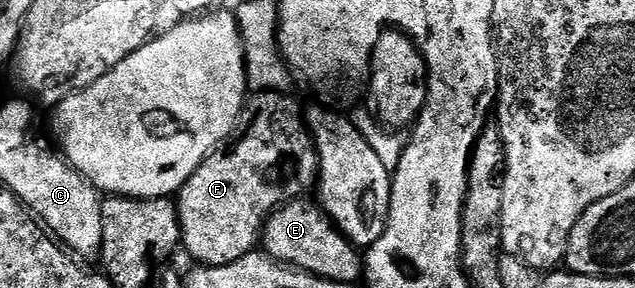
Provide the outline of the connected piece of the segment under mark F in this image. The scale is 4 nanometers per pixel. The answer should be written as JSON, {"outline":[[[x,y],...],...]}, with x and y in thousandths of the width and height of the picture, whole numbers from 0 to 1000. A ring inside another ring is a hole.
{"outline":[[[427,313],[402,323],[389,351],[372,451],[373,476],[348,528],[332,535],[277,677],[280,760],[287,781],[283,854],[312,906],[313,927],[357,924],[361,910],[378,903],[395,878],[405,858],[400,851],[405,840],[408,851],[414,823],[419,760],[439,715],[487,677],[482,670],[496,656],[504,618],[501,514],[479,406],[479,382],[476,396],[463,333],[436,326]]]}

